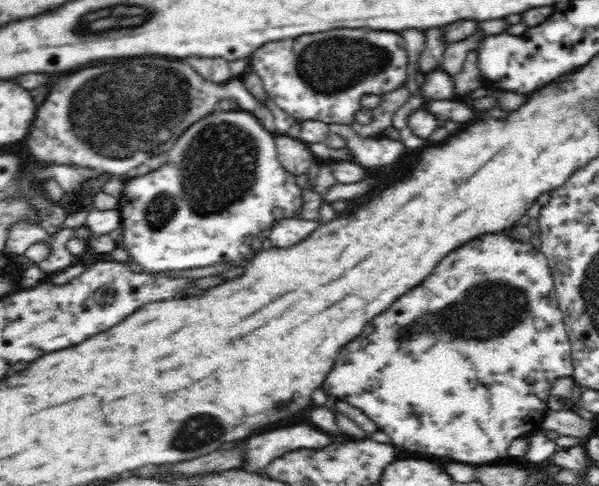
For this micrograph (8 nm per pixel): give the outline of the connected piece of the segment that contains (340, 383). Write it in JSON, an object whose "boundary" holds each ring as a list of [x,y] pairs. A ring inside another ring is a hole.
{"boundary":[[[507,232],[483,234],[483,236],[485,238],[475,238],[473,242],[467,242],[461,248],[453,250],[449,256],[445,256],[435,268],[435,272],[423,284],[407,292],[389,310],[385,310],[373,322],[369,322],[369,326],[365,326],[365,330],[353,342],[348,342],[337,353],[333,368],[321,385],[322,388],[327,388],[325,390],[327,395],[363,410],[363,414],[369,416],[379,426],[379,430],[391,438],[395,446],[403,446],[405,450],[431,454],[439,458],[447,456],[453,462],[465,462],[477,466],[507,456],[507,449],[515,438],[541,429],[545,413],[550,410],[547,398],[553,382],[557,378],[573,376],[571,343],[564,329],[563,311],[555,298],[553,271],[549,267],[547,257],[531,242],[511,240]]]}

